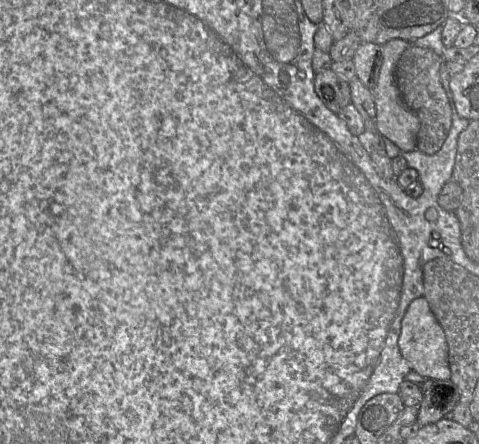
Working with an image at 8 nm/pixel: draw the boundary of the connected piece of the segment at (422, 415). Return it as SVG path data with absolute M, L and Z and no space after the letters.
M426 379L421 387L426 387L419 405L417 422L421 426L435 423L446 417L452 419L452 410L457 405L460 393L458 387L449 380Z

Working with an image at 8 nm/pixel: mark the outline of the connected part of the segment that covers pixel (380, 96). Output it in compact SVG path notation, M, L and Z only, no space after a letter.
M392 39L381 45L382 66L378 81L372 89L376 106L377 132L382 138L397 145L402 152L417 149L417 133L420 127L419 118L404 104L396 82L397 64L403 52L413 44L412 42L404 39Z

